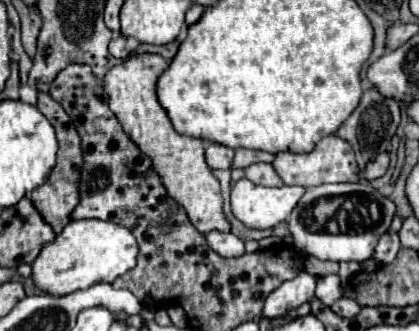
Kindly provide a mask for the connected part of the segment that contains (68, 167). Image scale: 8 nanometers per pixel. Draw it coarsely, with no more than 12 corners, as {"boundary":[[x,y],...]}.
{"boundary":[[49,93],[37,109],[51,121],[59,157],[49,179],[31,193],[55,233],[79,203],[81,139]]}

